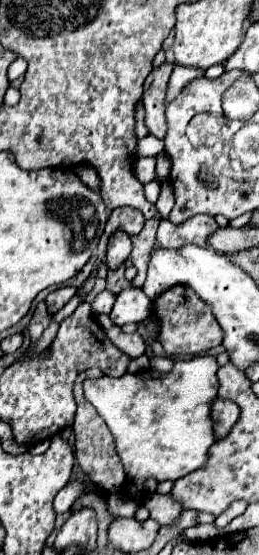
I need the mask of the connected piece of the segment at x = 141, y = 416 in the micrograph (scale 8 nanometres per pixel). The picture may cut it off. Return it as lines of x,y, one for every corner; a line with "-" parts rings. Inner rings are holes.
199,355
175,361
173,369
167,373
145,369
135,375
125,373
117,379
105,375
97,381
85,381
85,399
105,419
125,469
125,487
133,489
135,497
139,497
137,493
145,489
147,479
177,481
199,469
199,465
205,465
207,451
215,443
213,423
209,421
209,401
217,397
217,367
219,365
213,355

